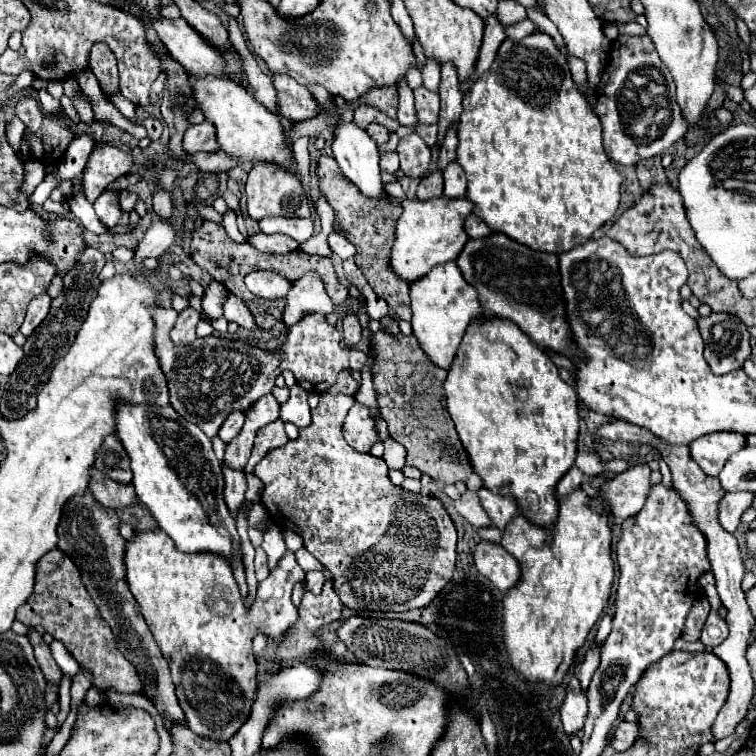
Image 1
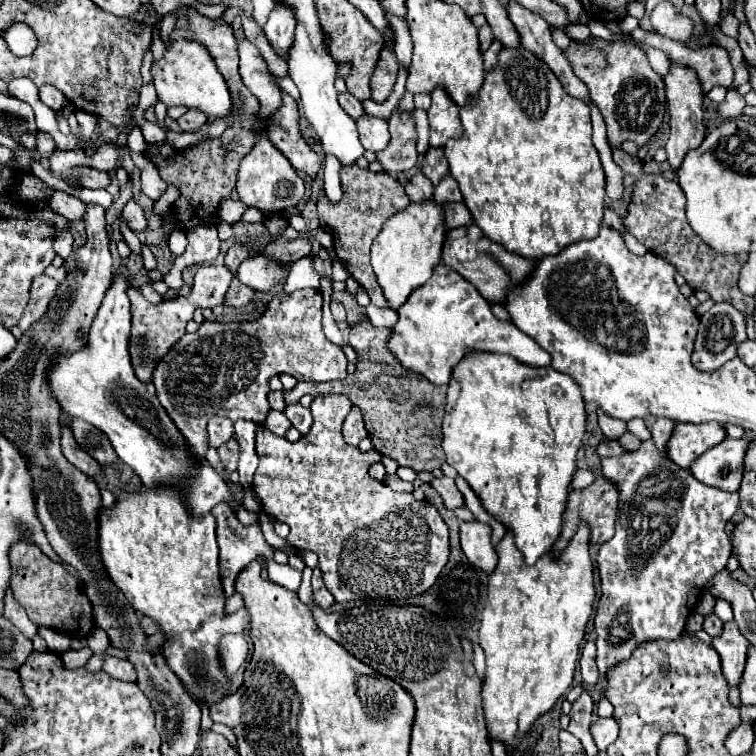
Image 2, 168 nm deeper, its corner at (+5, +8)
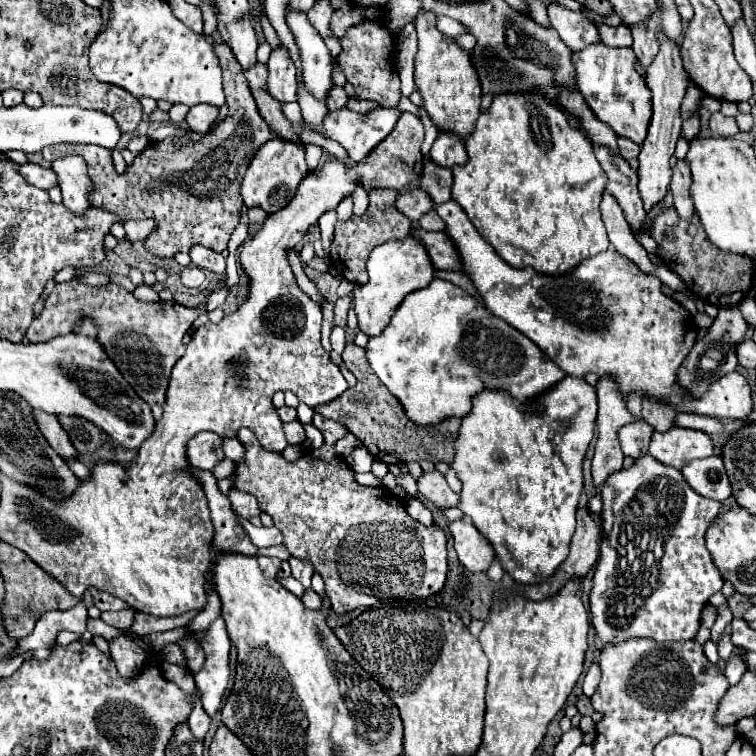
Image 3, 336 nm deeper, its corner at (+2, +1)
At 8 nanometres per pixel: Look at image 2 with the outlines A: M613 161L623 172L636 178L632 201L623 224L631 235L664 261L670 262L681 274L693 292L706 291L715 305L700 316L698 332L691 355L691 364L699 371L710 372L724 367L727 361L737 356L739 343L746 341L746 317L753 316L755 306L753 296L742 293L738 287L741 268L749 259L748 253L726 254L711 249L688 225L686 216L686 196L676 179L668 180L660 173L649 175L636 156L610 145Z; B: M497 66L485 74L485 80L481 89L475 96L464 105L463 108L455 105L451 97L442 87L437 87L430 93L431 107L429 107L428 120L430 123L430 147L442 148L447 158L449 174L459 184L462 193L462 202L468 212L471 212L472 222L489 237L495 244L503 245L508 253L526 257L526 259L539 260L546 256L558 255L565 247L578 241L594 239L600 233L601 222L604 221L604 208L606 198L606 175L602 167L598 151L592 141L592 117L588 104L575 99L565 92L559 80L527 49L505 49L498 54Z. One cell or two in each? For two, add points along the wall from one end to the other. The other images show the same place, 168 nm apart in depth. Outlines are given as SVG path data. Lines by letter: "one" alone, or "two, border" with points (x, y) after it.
A: two, border (715, 303), (727, 301), (746, 316)
B: two, border (460, 108), (458, 116), (462, 130), (457, 138), (450, 139), (441, 147)

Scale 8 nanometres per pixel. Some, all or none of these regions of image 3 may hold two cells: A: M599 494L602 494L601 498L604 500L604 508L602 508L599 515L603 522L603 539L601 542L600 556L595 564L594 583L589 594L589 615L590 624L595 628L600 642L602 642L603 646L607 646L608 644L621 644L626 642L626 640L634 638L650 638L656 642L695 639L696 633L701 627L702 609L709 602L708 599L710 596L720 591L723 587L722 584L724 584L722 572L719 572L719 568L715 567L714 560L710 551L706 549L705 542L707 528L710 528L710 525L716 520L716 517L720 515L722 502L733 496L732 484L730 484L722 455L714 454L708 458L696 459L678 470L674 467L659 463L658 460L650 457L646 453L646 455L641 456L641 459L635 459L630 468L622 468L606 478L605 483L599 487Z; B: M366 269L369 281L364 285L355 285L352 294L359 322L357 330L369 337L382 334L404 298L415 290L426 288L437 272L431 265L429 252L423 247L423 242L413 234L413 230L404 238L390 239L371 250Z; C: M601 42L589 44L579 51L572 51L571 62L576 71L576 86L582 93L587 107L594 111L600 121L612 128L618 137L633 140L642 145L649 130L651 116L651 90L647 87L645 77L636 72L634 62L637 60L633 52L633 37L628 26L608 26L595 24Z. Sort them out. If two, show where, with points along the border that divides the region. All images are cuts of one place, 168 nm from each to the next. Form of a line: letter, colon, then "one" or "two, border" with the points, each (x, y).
A: two, border (680, 470), (685, 481), (699, 494), (721, 502)
B: one
C: two, border (601, 42), (611, 46), (630, 47)

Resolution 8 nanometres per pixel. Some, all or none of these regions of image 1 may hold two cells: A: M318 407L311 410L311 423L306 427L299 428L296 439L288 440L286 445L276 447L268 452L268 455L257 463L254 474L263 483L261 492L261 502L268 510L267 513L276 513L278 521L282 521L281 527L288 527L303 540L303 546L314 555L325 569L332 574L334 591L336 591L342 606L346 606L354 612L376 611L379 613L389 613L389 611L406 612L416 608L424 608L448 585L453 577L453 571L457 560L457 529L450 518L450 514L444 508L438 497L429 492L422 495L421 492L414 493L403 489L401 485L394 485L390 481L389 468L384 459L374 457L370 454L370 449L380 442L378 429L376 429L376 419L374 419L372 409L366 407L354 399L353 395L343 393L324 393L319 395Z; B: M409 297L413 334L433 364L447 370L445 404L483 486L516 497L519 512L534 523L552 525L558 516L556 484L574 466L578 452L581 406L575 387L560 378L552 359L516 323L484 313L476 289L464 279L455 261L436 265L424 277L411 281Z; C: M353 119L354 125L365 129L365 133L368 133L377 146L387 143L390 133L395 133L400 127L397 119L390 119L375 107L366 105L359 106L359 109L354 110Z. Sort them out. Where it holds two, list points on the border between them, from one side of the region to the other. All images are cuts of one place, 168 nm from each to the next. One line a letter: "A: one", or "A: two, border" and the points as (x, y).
A: two, border (355, 400), (343, 418), (341, 431), (343, 438), (353, 448), (362, 452), (368, 452)
B: two, border (484, 313), (479, 317), (475, 317), (467, 325), (453, 360), (446, 369)
C: two, border (365, 129), (370, 124), (377, 123), (391, 131)

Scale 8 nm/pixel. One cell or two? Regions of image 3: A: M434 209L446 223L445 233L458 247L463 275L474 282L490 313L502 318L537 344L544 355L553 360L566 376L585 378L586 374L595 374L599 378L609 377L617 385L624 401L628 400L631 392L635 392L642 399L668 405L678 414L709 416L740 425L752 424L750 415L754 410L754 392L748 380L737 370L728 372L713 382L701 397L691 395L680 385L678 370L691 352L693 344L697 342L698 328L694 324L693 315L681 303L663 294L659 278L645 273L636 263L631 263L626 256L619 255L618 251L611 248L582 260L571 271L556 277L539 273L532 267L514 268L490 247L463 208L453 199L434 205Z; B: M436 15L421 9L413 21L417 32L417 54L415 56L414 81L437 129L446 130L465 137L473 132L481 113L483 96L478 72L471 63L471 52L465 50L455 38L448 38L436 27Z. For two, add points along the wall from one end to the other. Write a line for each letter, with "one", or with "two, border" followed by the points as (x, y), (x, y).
A: one
B: one

